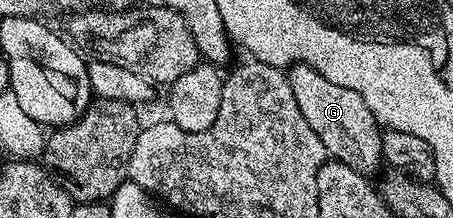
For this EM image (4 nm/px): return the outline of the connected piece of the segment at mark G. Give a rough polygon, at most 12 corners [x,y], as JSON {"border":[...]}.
{"border":[[292,65],[301,116],[334,161],[380,165],[378,117],[353,88]]}

